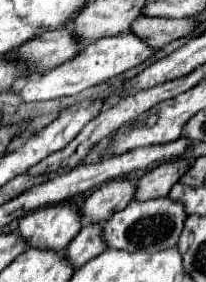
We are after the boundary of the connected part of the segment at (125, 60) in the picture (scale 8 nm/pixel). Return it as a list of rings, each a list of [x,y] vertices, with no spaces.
[[[132,32],[110,36],[110,38],[100,38],[92,44],[88,44],[76,58],[44,72],[38,78],[28,78],[18,92],[22,94],[24,102],[38,102],[38,100],[54,100],[54,98],[62,98],[62,96],[74,96],[74,94],[80,94],[82,90],[90,88],[90,86],[106,82],[108,78],[120,76],[122,72],[142,64],[144,60],[148,60],[156,52],[158,52],[156,48],[148,46],[142,38],[138,38]]]

